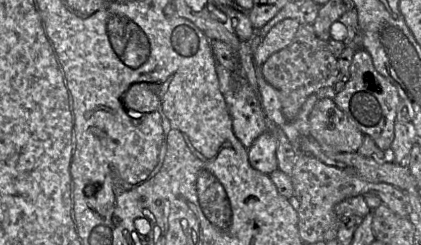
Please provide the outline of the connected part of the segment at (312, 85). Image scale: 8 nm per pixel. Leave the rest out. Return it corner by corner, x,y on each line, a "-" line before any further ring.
300,24
292,42
272,54
260,67
264,79
277,91
286,120
298,115
306,99
322,89
334,88
337,82
337,58
327,41
319,39
311,24

